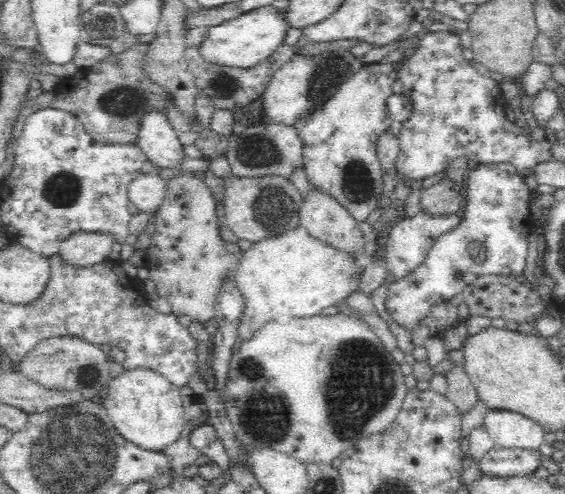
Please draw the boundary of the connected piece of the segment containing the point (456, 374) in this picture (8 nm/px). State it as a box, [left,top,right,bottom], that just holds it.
[442,366,478,414]

